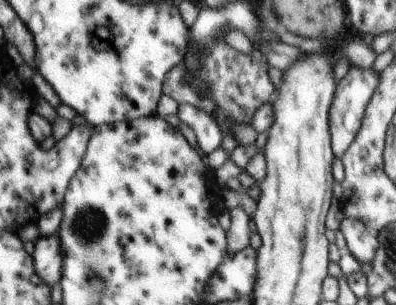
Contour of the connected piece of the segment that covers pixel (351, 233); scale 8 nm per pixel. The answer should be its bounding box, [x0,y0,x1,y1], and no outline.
[339,217,378,264]

